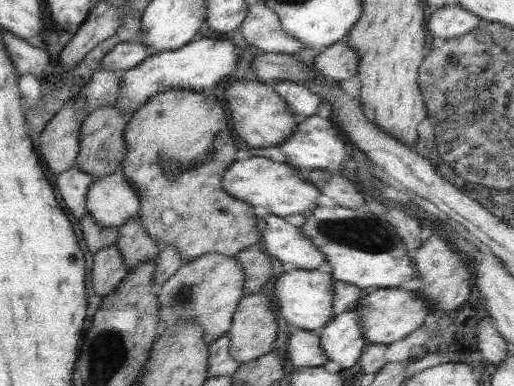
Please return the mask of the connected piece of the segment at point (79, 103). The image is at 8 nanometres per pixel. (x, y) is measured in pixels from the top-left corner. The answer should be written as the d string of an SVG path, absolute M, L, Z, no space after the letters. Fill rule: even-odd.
M95 71L79 93L69 99L65 105L55 113L52 119L43 127L39 135L39 155L43 155L41 161L49 168L53 176L66 171L74 166L77 151L79 151L79 127L81 120L94 109L114 106L118 99L122 74L113 71Z

